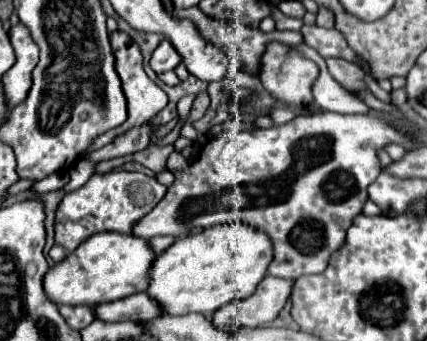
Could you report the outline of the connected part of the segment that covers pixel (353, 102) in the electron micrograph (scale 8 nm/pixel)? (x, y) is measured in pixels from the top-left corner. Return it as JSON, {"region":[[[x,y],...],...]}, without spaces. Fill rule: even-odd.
{"region":[[[297,45],[295,49],[299,49],[305,57],[313,59],[321,73],[313,85],[313,103],[319,105],[325,111],[339,111],[339,113],[369,113],[371,109],[367,107],[363,101],[359,101],[355,95],[347,93],[347,89],[343,89],[329,73],[327,73],[327,65],[325,59],[311,49],[309,45]]]}

